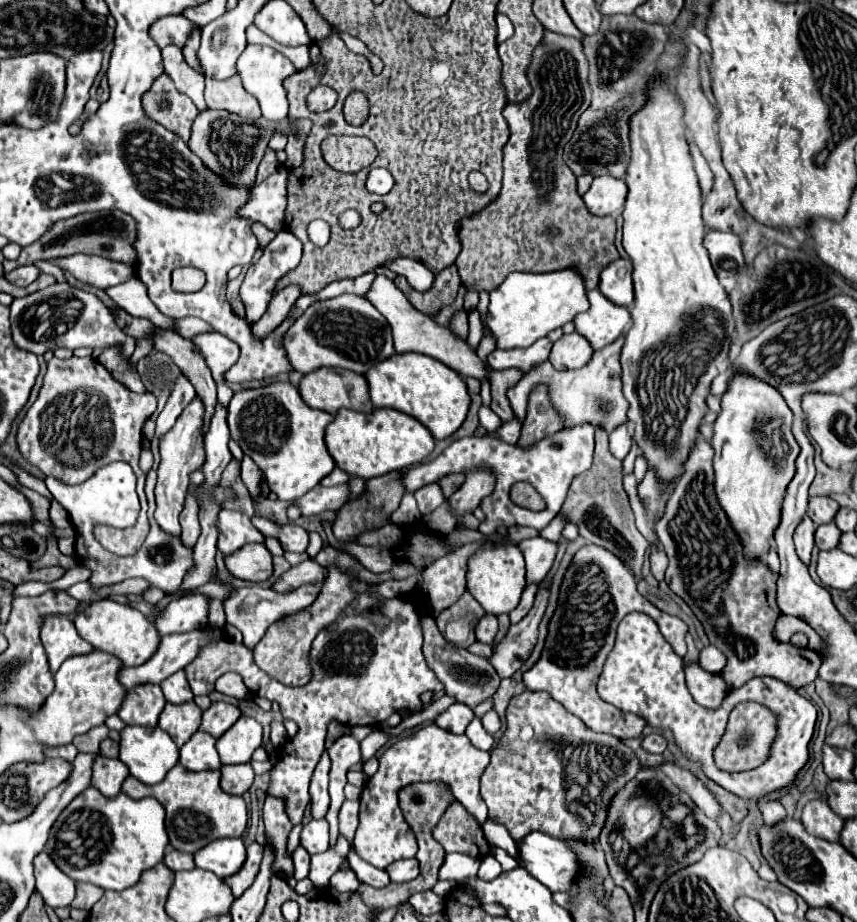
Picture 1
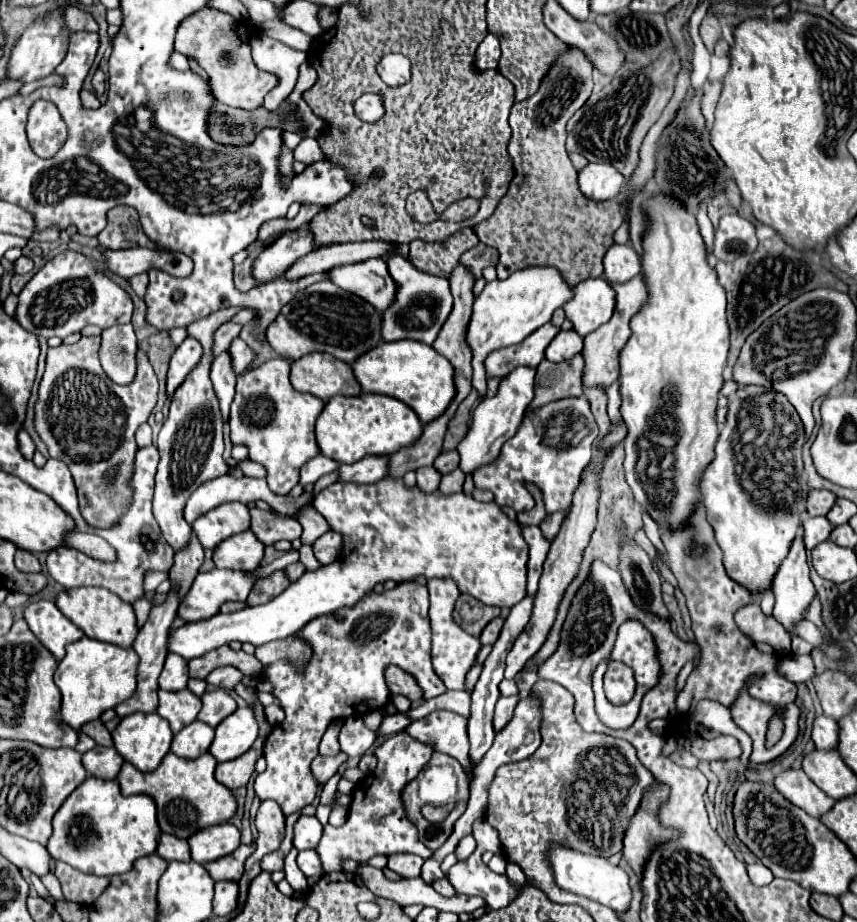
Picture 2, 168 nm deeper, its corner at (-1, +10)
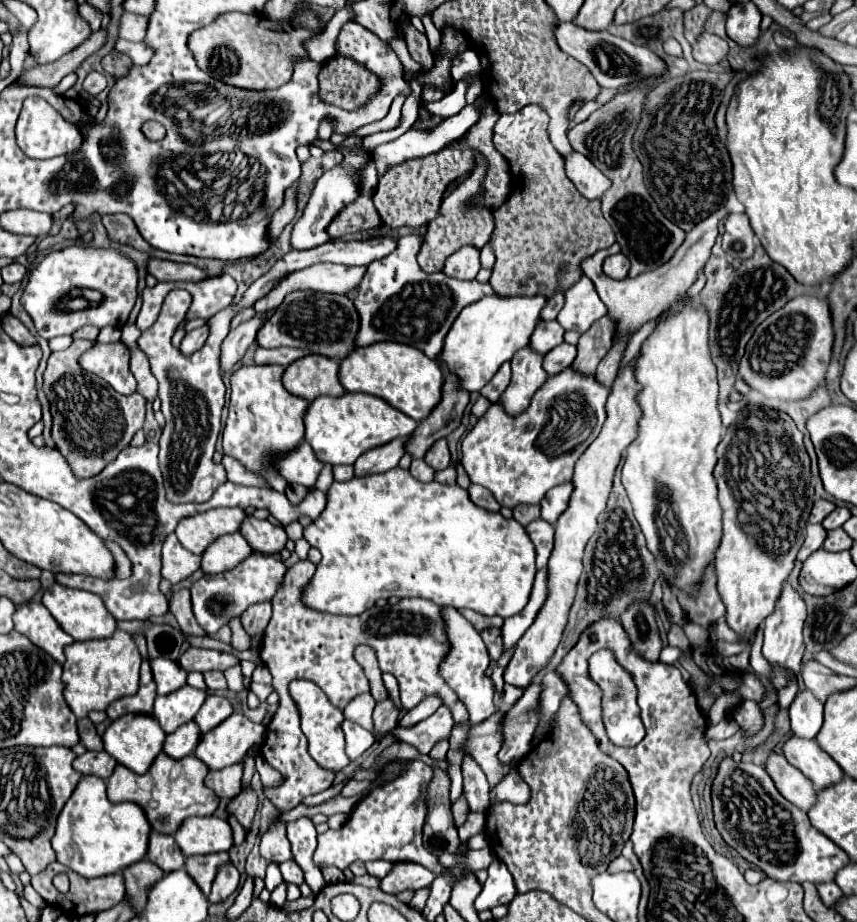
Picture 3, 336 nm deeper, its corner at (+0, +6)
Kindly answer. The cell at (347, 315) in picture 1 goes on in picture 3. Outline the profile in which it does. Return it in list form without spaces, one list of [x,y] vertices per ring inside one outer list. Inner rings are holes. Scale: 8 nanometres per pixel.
[[[293,291],[275,309],[267,323],[257,333],[259,347],[295,347],[307,349],[329,359],[343,361],[355,349],[355,337],[359,331],[359,311],[347,295],[331,295],[319,291]]]

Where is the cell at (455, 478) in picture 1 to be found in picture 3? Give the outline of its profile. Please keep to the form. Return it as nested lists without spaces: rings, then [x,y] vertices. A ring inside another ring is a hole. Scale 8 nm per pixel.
[[[441,439],[437,441],[425,455],[425,463],[431,465],[435,471],[447,469],[451,465],[451,457],[449,457],[449,449],[447,449],[447,441]]]

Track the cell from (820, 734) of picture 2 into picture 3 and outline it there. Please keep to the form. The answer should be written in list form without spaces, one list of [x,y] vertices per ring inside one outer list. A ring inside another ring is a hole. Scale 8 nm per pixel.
[[[807,689],[795,697],[789,707],[791,731],[803,739],[815,739],[823,725],[823,703],[819,703]]]

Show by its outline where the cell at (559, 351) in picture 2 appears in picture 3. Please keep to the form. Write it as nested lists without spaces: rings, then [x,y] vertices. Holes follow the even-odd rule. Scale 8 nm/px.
[[[563,341],[561,345],[557,345],[555,349],[551,349],[551,351],[543,357],[543,369],[545,369],[549,375],[557,375],[557,373],[561,373],[563,369],[567,369],[567,367],[573,363],[575,357],[577,357],[577,347]]]

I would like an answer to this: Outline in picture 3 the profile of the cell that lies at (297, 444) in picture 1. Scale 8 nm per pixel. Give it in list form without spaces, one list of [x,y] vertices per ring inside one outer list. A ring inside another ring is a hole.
[[[249,365],[239,367],[231,375],[231,399],[229,399],[229,417],[223,431],[223,449],[225,455],[241,461],[245,469],[259,473],[267,479],[269,487],[283,493],[287,481],[279,477],[279,471],[271,465],[275,457],[287,455],[297,449],[305,437],[305,409],[309,401],[291,395],[283,387],[285,367],[281,365]]]

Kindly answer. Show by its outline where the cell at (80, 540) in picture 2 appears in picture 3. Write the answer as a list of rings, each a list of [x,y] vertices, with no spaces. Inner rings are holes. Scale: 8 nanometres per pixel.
[[[105,543],[105,545],[113,553],[113,559],[115,559],[115,577],[129,577],[131,575],[131,563],[129,563],[127,555],[123,553],[123,549],[115,543]]]

